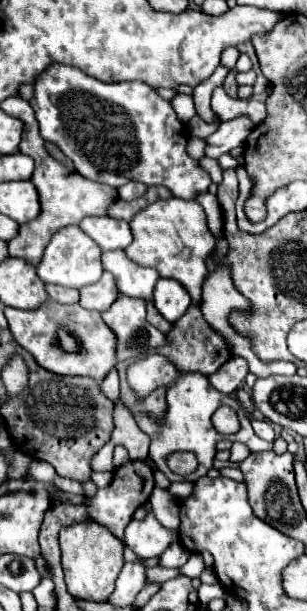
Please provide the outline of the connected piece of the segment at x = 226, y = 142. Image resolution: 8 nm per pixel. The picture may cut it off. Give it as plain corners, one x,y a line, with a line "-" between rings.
248,115
234,117
230,121
222,121
214,135
206,139
206,157
218,159
224,151
232,151
236,147
244,147
250,131
254,129
254,123

